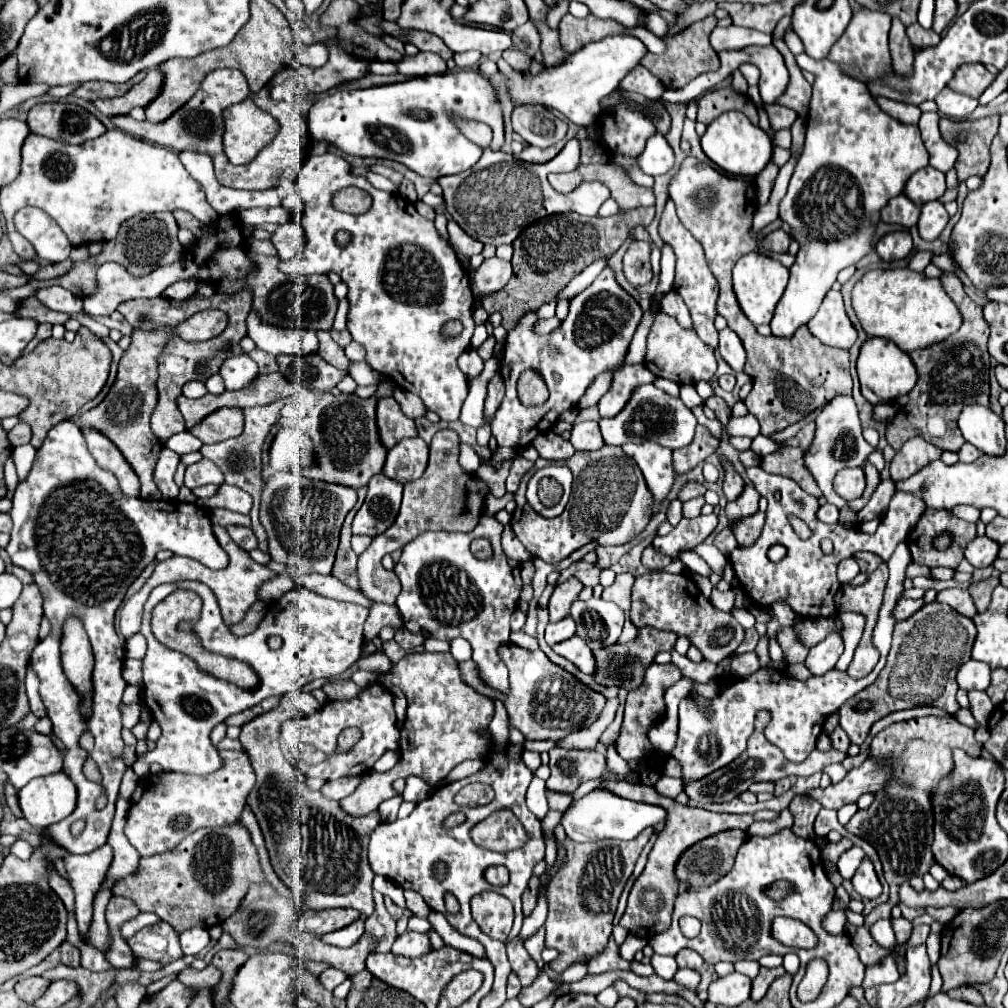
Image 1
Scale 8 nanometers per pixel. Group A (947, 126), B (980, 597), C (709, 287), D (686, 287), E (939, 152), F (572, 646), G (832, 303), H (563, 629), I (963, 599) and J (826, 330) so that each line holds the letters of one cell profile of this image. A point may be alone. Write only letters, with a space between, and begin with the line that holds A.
A
B
C D
E
F
G J
H
I

